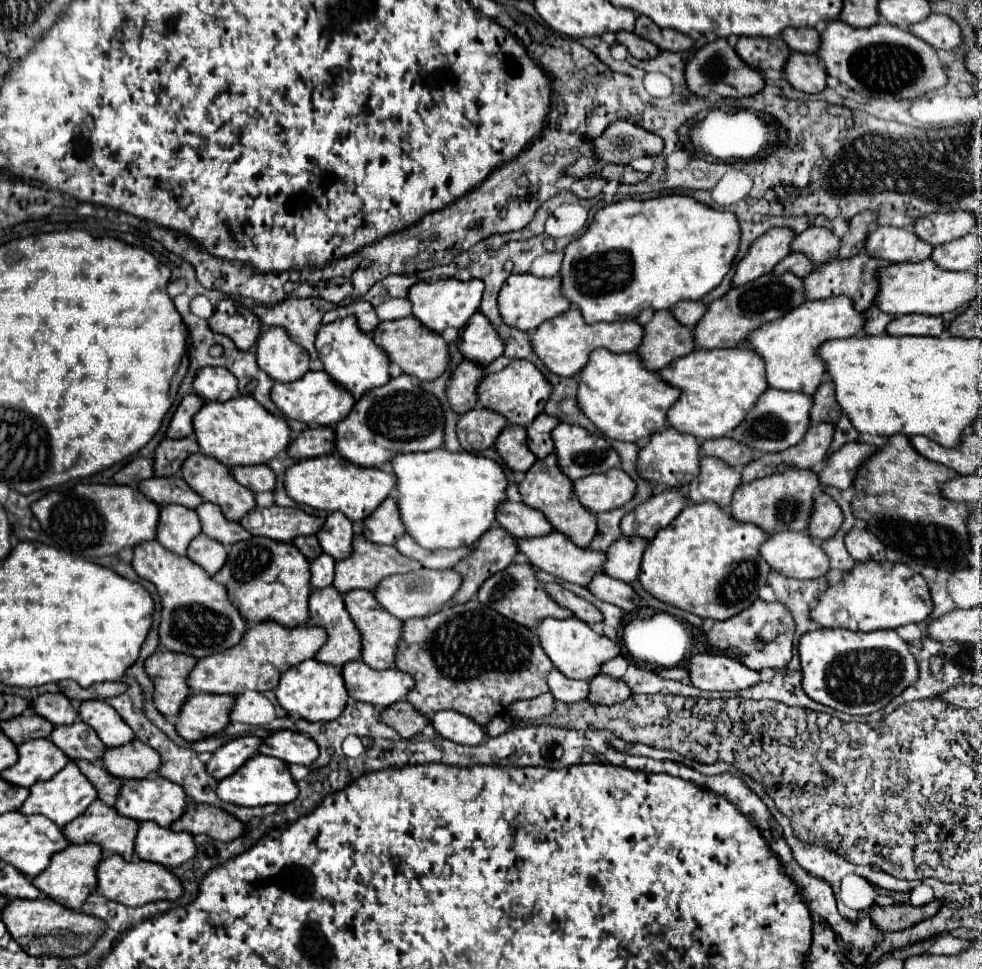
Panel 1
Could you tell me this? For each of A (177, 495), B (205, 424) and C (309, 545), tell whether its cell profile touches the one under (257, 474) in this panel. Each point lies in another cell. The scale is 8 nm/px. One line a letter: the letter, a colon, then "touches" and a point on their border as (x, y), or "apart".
A: apart
B: touches (247, 464)
C: apart

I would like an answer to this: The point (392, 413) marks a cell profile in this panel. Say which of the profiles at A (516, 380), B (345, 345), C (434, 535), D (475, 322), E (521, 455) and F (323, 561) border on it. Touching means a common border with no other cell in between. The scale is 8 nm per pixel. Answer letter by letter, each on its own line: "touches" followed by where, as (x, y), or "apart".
A: apart
B: touches (373, 388)
C: touches (414, 451)
D: apart
E: apart
F: apart

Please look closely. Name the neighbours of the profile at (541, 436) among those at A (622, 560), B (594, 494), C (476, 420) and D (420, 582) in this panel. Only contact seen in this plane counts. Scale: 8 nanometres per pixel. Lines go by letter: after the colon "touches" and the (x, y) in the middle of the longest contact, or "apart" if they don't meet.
A: apart
B: apart
C: apart
D: apart

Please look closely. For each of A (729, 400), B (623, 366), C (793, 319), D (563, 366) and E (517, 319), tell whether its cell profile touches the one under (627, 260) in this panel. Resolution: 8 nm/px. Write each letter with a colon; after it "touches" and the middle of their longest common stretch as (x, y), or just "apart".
A: apart
B: apart
C: apart
D: touches (600, 321)
E: touches (561, 294)

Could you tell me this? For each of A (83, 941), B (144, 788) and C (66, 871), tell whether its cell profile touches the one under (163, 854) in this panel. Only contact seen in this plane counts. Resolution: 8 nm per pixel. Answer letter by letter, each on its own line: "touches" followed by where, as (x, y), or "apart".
A: apart
B: touches (155, 823)
C: apart

